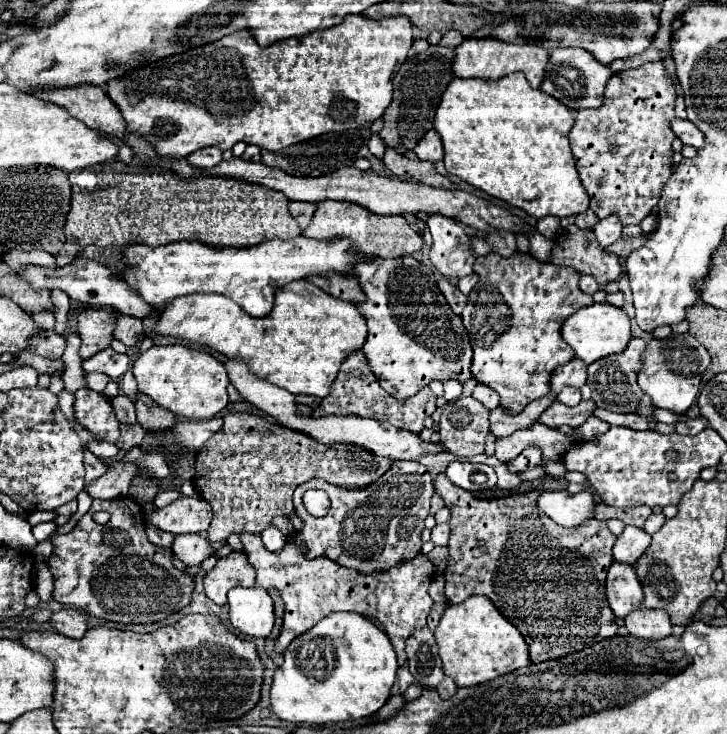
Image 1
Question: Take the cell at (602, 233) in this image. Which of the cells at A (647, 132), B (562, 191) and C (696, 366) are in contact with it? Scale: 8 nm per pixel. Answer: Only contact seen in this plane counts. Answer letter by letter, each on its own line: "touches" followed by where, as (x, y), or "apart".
A: touches (616, 216)
B: apart
C: apart

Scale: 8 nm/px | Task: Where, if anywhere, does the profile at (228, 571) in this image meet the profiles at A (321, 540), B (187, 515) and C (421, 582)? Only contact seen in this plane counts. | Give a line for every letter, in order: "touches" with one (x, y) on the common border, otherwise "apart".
A: apart
B: apart
C: touches (252, 566)

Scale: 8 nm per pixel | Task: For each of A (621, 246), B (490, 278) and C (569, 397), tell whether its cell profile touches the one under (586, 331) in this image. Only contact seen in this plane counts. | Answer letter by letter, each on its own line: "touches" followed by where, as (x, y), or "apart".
A: apart
B: touches (562, 325)
C: apart

